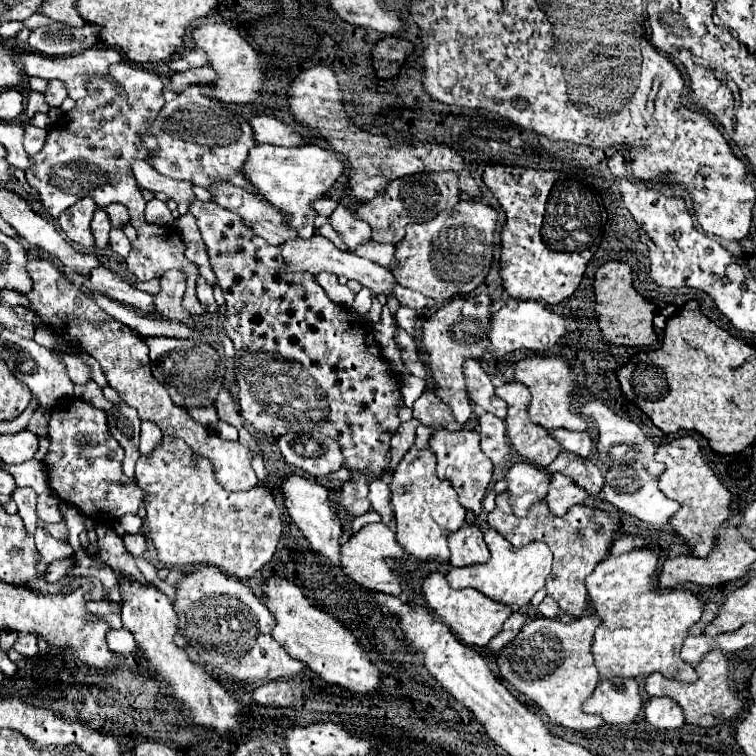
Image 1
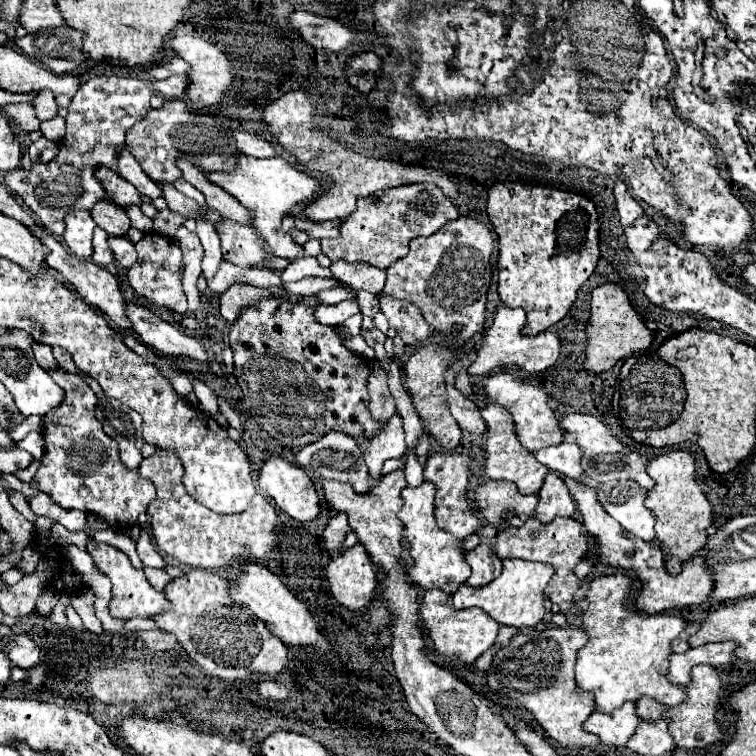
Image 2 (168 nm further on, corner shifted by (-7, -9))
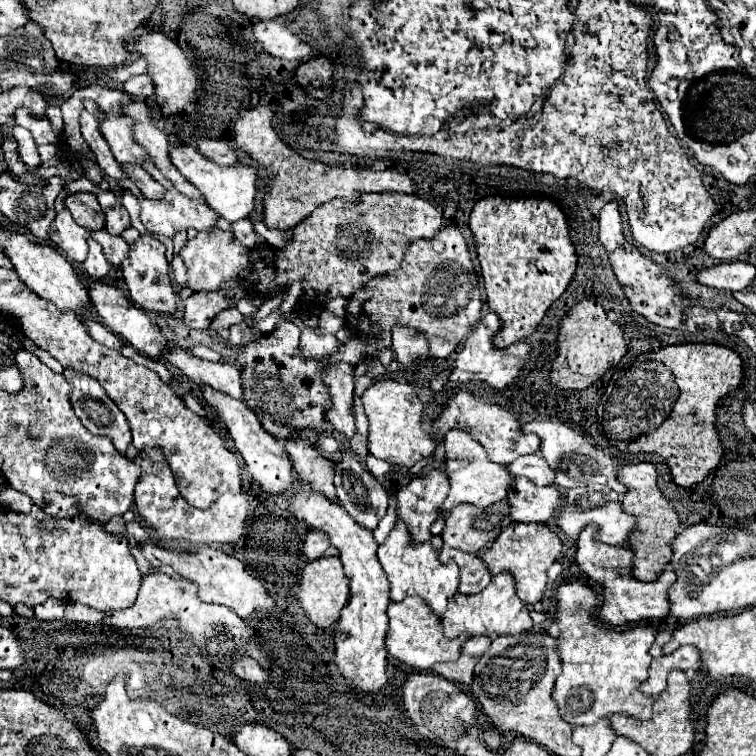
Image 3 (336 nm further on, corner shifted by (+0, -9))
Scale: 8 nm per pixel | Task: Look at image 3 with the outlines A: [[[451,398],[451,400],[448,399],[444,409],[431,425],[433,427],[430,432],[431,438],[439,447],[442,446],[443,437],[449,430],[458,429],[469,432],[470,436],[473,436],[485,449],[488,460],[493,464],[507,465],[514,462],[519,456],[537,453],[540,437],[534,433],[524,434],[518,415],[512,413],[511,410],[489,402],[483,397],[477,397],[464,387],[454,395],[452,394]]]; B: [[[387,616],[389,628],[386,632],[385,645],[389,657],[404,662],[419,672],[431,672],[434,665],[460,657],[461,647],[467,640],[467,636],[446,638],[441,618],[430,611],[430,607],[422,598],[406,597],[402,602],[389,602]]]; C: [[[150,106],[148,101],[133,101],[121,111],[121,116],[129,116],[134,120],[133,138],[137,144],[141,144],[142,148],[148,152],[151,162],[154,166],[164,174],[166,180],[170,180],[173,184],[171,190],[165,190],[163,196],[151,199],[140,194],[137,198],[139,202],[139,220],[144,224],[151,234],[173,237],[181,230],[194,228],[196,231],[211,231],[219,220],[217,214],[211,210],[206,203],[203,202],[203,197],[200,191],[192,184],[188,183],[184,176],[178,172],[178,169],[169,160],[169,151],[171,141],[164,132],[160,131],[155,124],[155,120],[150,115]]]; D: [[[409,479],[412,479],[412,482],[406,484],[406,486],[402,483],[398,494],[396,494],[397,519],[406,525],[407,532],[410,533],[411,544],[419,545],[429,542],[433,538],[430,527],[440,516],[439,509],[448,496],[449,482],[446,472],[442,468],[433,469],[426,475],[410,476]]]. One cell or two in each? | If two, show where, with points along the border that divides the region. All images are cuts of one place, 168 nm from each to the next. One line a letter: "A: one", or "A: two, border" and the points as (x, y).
A: one
B: one
C: two, border (173, 188), (191, 198), (202, 200)
D: one

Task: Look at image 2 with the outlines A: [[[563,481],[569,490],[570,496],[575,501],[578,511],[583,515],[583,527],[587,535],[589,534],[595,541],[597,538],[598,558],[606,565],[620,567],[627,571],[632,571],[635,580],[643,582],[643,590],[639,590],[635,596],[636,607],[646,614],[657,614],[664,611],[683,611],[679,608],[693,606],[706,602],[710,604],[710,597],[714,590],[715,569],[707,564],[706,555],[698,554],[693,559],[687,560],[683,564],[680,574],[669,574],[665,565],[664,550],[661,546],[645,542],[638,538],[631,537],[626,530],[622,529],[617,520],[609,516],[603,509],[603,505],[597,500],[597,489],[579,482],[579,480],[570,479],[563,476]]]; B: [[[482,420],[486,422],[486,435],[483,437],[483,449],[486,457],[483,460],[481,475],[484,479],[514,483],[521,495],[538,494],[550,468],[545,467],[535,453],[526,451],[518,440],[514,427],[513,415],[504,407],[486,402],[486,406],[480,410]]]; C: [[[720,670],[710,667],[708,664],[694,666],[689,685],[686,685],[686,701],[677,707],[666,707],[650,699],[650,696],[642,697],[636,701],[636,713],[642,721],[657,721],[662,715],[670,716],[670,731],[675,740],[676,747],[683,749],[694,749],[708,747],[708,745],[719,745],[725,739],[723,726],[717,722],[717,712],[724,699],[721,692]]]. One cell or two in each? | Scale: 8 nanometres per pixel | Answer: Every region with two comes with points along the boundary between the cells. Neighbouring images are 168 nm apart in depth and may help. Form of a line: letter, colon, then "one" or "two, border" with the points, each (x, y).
A: one
B: one
C: one

